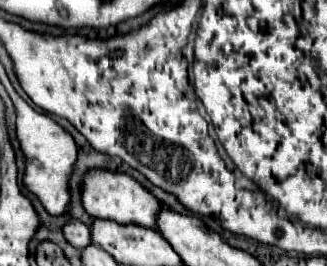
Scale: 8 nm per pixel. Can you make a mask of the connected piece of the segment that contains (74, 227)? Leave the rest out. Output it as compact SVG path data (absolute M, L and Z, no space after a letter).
M69 220L63 226L63 234L65 234L65 240L75 248L85 248L87 244L91 244L89 226L85 226L81 220Z

